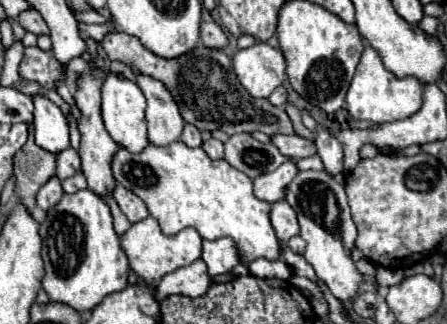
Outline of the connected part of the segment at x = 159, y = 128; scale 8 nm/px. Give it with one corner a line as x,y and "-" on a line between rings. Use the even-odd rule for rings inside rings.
136,72
136,84
140,86
140,90
144,92
148,106
146,106
146,122
148,122
148,140
156,146
168,146
172,142
176,142
182,134
184,128
184,120
180,116
180,106
178,102
174,102
174,96
170,94
170,90
166,90
166,86
162,86
162,82
158,82
156,78
150,78
146,74
138,74

